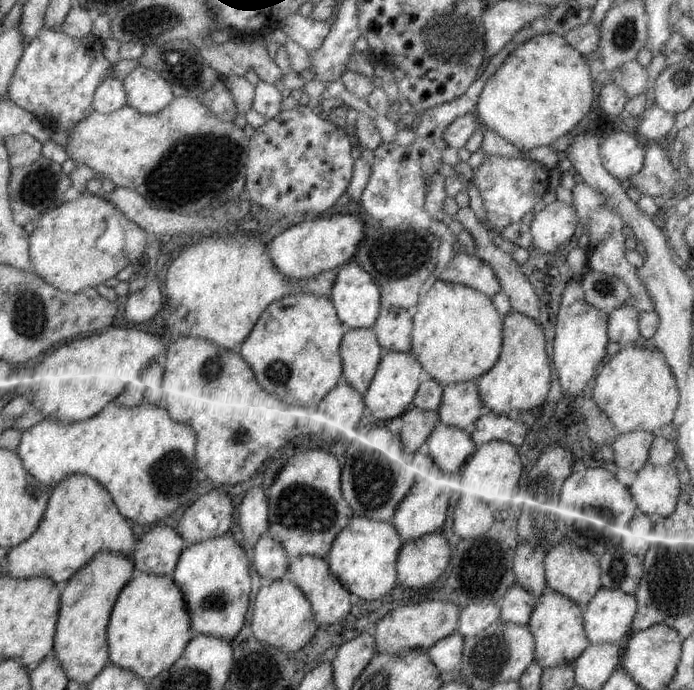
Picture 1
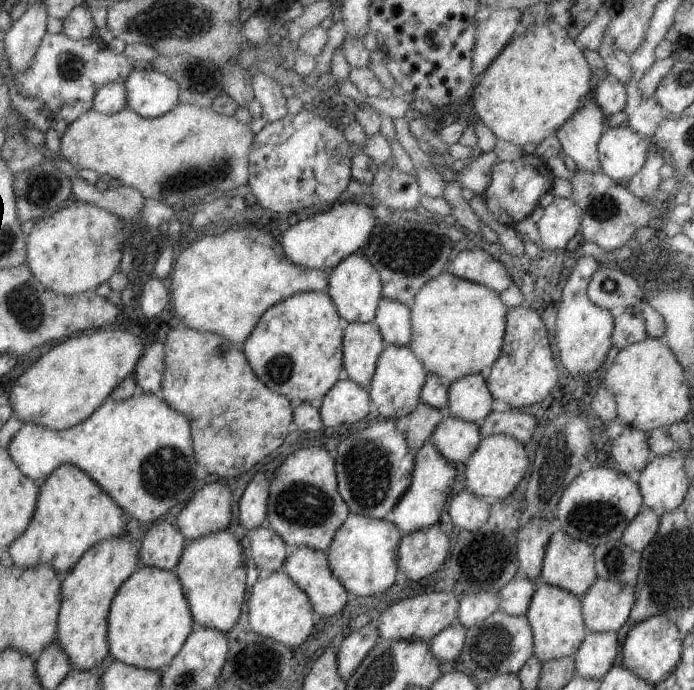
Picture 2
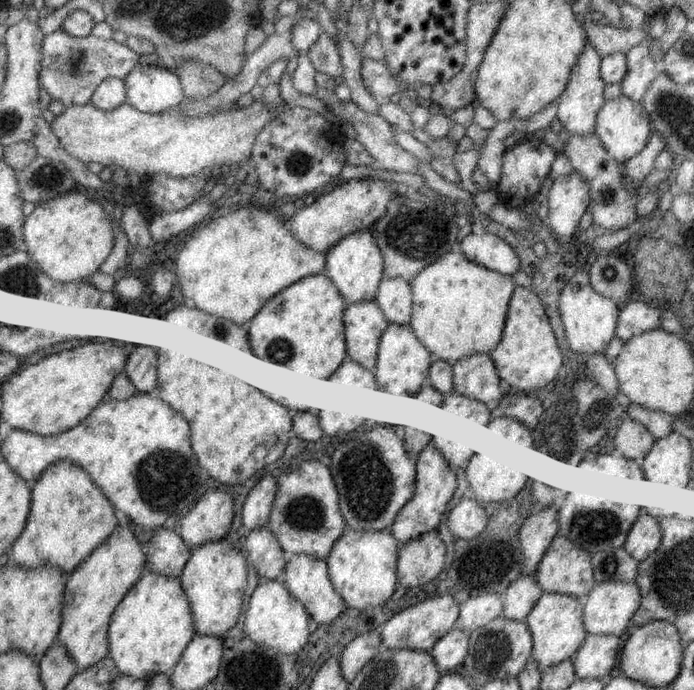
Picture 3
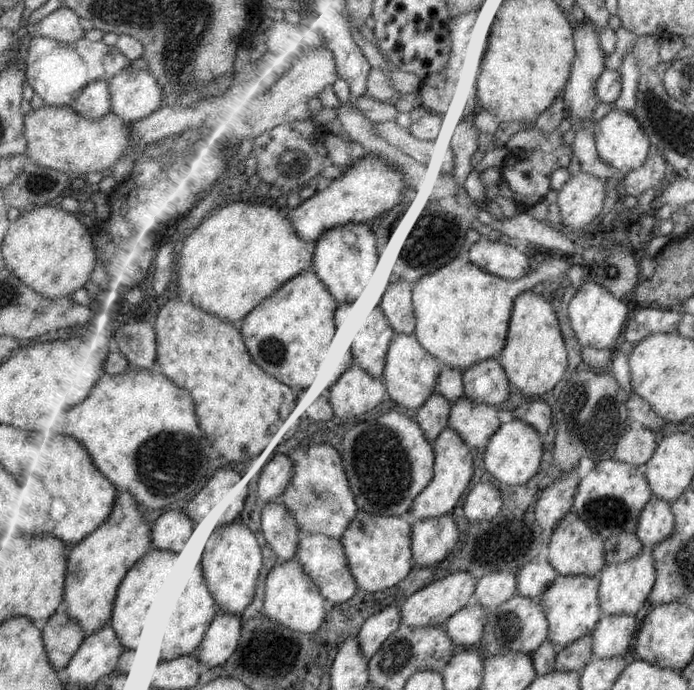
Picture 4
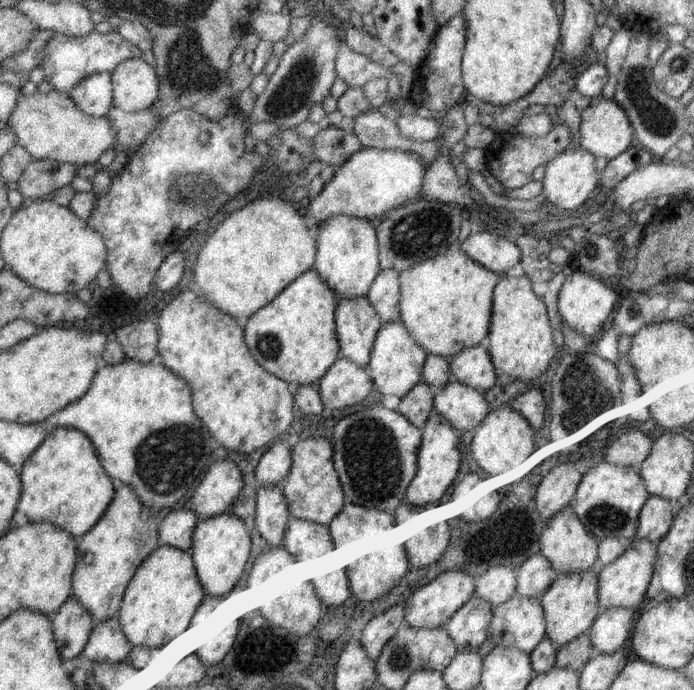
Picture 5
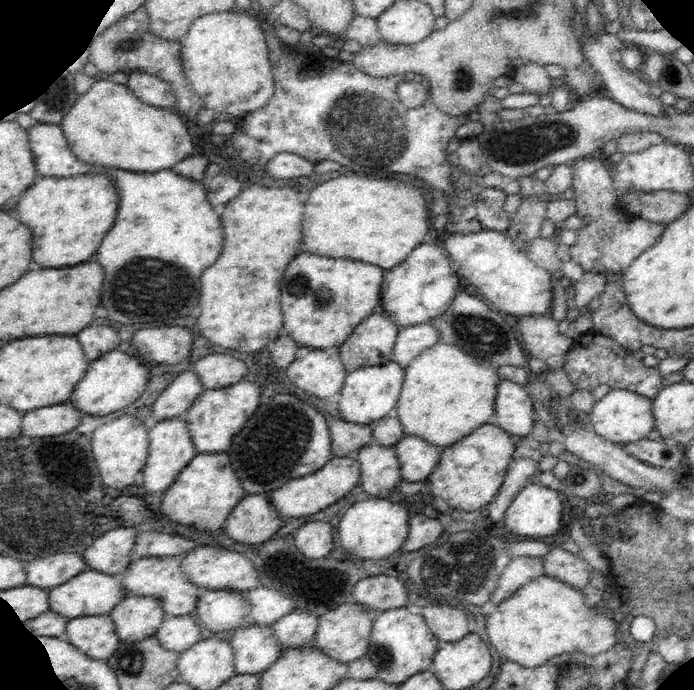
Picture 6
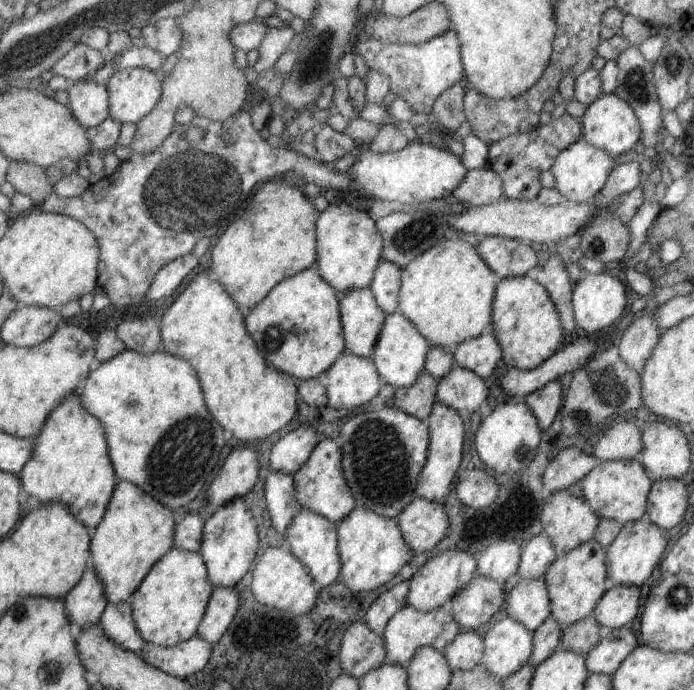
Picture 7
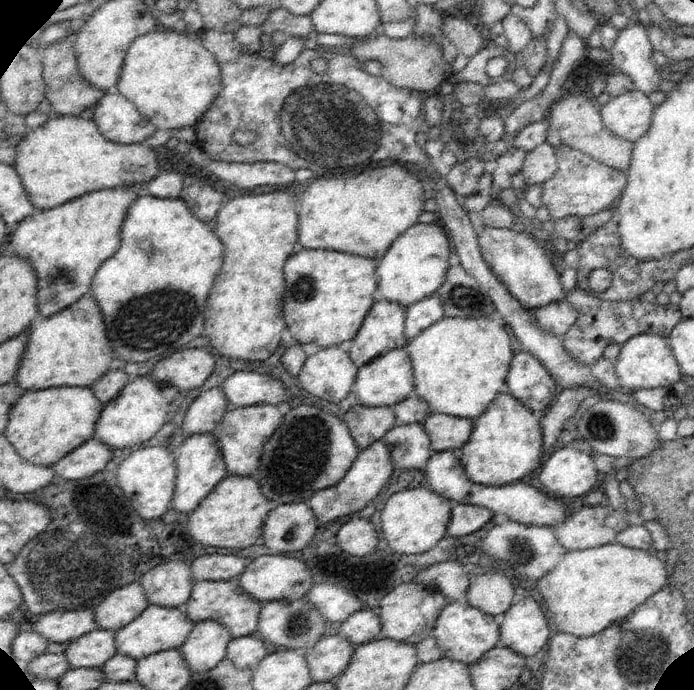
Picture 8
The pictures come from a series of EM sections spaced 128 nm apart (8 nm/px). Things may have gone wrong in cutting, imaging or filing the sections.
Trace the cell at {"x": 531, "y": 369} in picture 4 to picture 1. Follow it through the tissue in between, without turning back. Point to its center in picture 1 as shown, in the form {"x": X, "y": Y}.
{"x": 519, "y": 380}

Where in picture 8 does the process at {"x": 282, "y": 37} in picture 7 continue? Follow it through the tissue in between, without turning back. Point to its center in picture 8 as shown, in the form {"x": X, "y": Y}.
{"x": 474, "y": 72}

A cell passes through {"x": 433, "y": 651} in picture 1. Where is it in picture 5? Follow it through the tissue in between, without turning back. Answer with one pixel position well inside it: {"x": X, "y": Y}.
{"x": 469, "y": 628}

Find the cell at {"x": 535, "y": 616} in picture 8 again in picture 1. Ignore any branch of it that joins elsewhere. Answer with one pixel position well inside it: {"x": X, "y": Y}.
{"x": 654, "y": 489}

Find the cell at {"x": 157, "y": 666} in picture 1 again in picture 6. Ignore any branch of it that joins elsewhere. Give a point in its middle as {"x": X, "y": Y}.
{"x": 30, "y": 373}

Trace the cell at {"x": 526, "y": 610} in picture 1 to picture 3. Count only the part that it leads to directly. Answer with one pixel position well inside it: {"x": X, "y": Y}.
{"x": 521, "y": 596}

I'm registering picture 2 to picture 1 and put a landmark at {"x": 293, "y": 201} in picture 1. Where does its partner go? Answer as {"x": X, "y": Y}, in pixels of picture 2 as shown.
{"x": 297, "y": 202}

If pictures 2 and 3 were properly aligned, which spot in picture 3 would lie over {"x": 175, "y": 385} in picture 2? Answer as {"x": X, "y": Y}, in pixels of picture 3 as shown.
{"x": 173, "y": 394}

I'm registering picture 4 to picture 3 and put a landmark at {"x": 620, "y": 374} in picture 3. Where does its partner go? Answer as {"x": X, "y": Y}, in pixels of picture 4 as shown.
{"x": 625, "y": 381}

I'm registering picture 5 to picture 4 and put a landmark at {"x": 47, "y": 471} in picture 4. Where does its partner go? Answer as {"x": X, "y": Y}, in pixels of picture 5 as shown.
{"x": 49, "y": 473}

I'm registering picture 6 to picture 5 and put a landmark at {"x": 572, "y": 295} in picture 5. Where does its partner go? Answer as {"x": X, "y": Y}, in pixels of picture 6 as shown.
{"x": 526, "y": 496}

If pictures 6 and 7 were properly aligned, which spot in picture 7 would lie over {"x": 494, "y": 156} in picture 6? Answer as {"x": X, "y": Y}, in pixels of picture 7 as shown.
{"x": 295, "y": 111}

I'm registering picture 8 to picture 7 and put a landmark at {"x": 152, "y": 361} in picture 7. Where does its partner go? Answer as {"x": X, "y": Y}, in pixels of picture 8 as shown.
{"x": 189, "y": 230}

